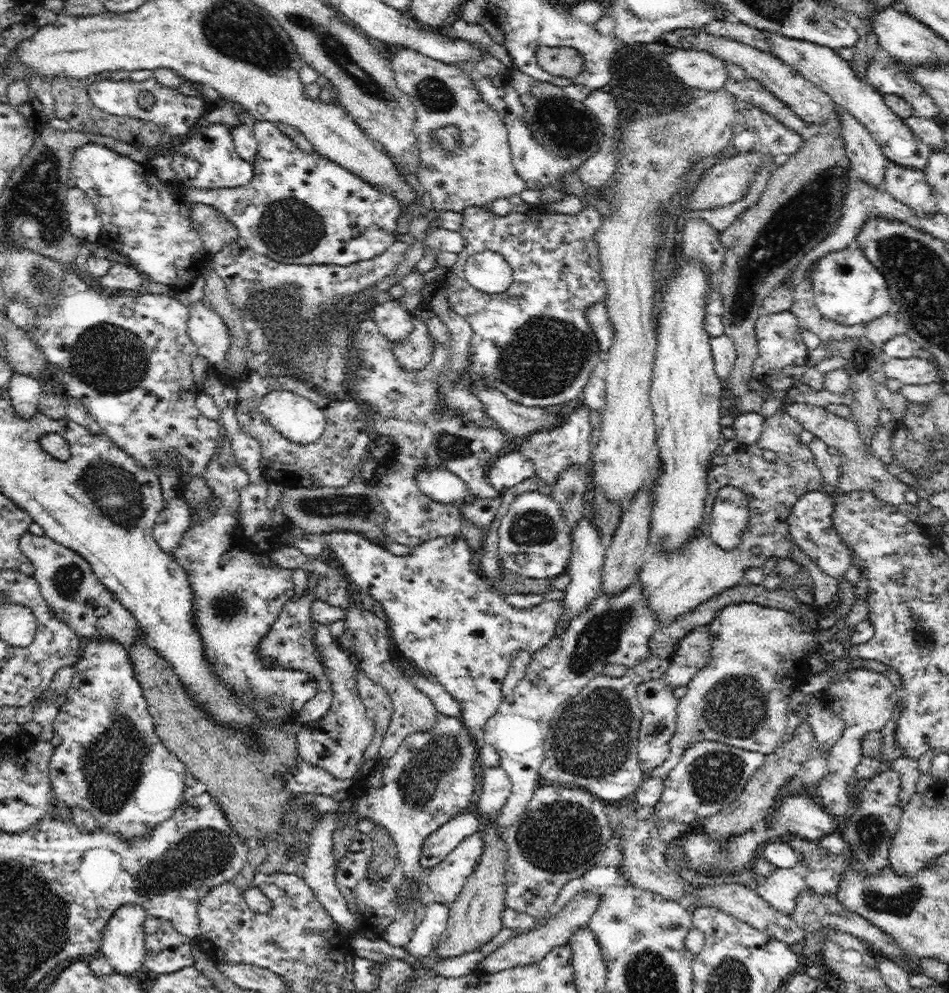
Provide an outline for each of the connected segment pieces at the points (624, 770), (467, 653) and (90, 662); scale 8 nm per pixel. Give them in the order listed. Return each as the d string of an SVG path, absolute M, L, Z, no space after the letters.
M651 655L648 660L629 668L624 676L613 677L602 672L589 680L576 696L566 699L559 705L551 720L550 734L545 738L543 746L544 758L539 768L542 783L583 788L605 802L625 802L631 799L642 781L647 778L637 757L642 718L637 688L642 682L663 677L670 666L671 661Z
M352 531L294 542L308 557L317 556L319 545L334 550L343 562L346 578L383 606L390 620L391 638L402 655L412 659L420 672L436 676L460 702L460 719L472 737L482 766L498 766L500 755L483 737L486 721L498 712L504 699L502 683L514 654L527 650L533 655L551 641L556 622L564 612L564 601L543 600L528 610L510 606L489 579L474 573L473 550L463 535L431 538L404 556L394 555L382 543Z
M92 636L92 638L85 641L82 647L82 656L75 662L73 679L71 685L67 690L65 697L66 702L59 707L59 713L53 720L52 726L56 734L60 736L61 744L58 745L51 756L49 762L49 779L57 796L57 800L66 803L68 807L80 807L88 810L94 815L94 819L98 821L98 827L108 831L118 837L126 840L139 839L140 837L147 837L149 832L154 827L170 818L174 811L181 805L183 801L183 792L186 790L186 768L185 764L172 754L168 747L161 741L161 738L155 733L154 719L149 713L146 699L143 695L142 687L135 678L134 667L127 654L128 648L118 643L112 638L100 638L99 636Z

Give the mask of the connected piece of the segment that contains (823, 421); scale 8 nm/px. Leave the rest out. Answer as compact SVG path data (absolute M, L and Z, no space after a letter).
M792 403L786 406L786 412L801 424L803 430L813 433L815 437L824 441L828 447L838 449L839 455L838 458L835 458L835 461L838 464L841 477L839 483L835 486L835 492L868 490L888 506L898 507L900 504L905 503L905 494L910 486L889 473L884 462L872 455L873 453L866 455L864 441L862 441L860 431L858 431L857 424L853 420L845 420L834 413L831 414L824 407L814 407L810 404Z

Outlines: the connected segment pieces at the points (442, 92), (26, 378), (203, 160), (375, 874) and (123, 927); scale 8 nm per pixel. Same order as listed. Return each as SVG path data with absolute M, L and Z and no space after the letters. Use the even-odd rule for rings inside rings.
M403 47L397 51L396 49L388 49L387 53L390 55L391 66L393 67L393 71L395 72L394 78L398 88L405 92L410 100L413 102L413 105L416 109L416 122L415 122L415 135L417 138L417 145L419 150L419 165L418 165L418 181L420 185L424 186L425 192L429 192L430 196L433 200L433 208L437 211L446 211L452 210L452 212L463 212L466 207L469 206L484 206L484 204L490 204L490 202L494 202L494 200L498 198L509 198L510 196L520 195L523 190L529 188L522 178L518 176L517 170L514 168L513 162L511 161L511 150L508 140L508 129L506 129L506 123L502 120L502 117L496 113L496 109L492 107L492 105L488 105L484 99L482 99L482 95L478 93L478 89L476 89L476 85L472 82L472 79L464 73L464 69L462 67L458 67L458 65L448 64L442 62L435 58L430 58L422 54L418 53L417 50ZM446 125L454 125L460 129L460 139L458 140L458 150L452 150L450 154L447 154L443 148L437 144L437 140L433 138L433 134L436 129L441 129Z
M14 374L8 386L9 398L17 414L29 419L36 414L42 395L41 382L29 375Z
M222 123L208 125L202 132L195 130L173 152L171 167L176 171L177 184L186 188L237 188L253 178L250 162L240 158L233 135Z
M375 825L370 832L373 856L370 860L370 877L372 881L380 881L390 877L399 863L398 852L391 834L382 825Z
M124 904L114 912L102 933L100 951L111 964L114 973L124 976L141 975L145 955L144 922L146 909L138 904Z

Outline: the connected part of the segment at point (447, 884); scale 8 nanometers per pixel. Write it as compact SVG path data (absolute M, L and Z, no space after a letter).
M481 830L467 836L458 847L437 866L431 868L428 888L438 903L454 902L465 881L476 871L485 848Z

